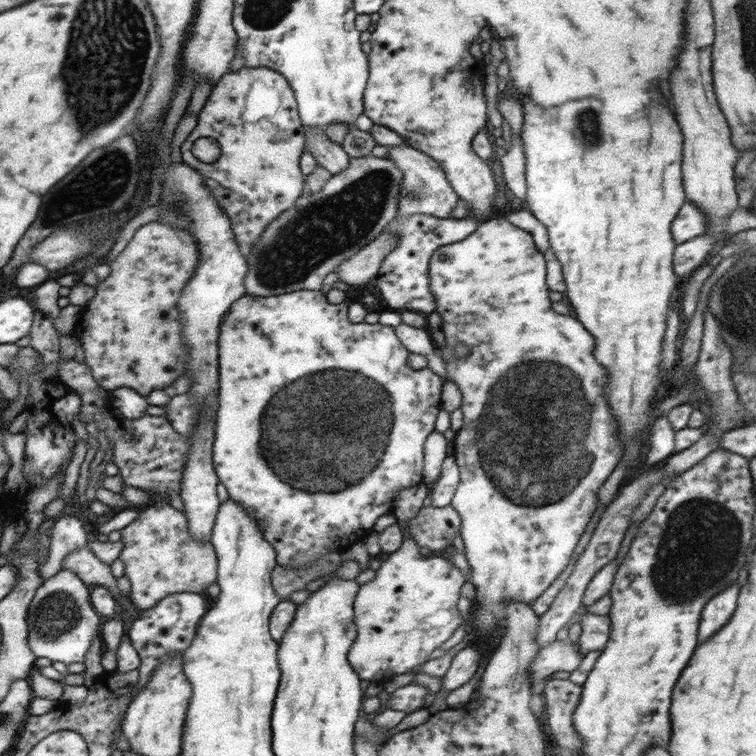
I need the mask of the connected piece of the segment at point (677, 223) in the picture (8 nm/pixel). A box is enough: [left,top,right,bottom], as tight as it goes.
[671,201,708,244]

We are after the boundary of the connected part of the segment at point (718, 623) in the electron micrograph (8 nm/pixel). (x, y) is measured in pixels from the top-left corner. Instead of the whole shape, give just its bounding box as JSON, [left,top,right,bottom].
[698,582,740,644]

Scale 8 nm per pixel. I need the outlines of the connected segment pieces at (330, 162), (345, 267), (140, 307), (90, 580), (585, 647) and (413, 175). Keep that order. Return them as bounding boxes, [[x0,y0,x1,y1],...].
[[305,129,351,175],[334,231,398,286],[73,220,200,398],[62,546,142,622],[580,614,611,656],[389,146,460,218]]

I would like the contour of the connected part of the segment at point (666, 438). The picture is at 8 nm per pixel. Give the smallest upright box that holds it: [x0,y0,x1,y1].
[647,416,674,467]

